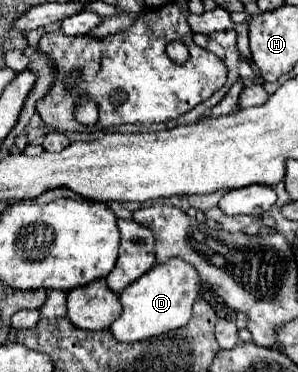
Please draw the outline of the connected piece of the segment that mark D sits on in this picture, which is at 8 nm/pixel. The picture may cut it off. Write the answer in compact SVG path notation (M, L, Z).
M169 259L167 263L155 263L143 279L137 279L119 295L123 313L117 321L113 321L111 331L113 335L123 343L135 343L141 339L149 339L155 335L163 335L169 331L175 331L191 319L193 303L197 301L201 291L199 273L189 263L183 263L183 259Z

